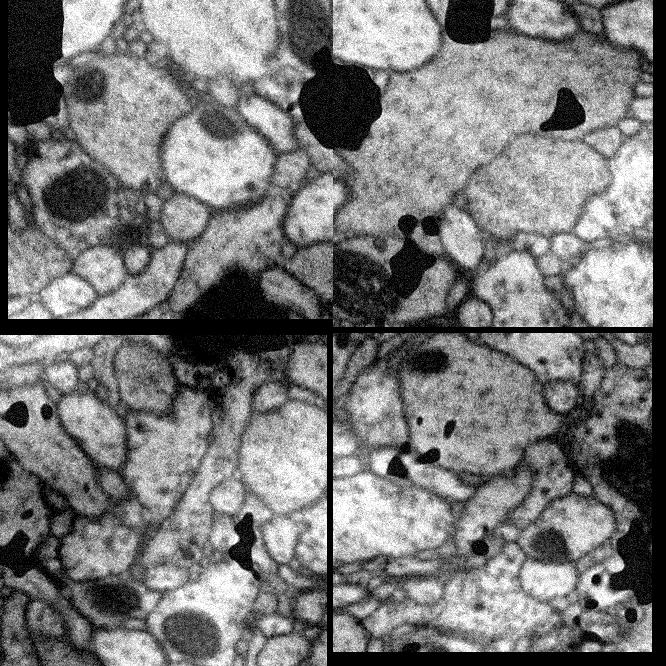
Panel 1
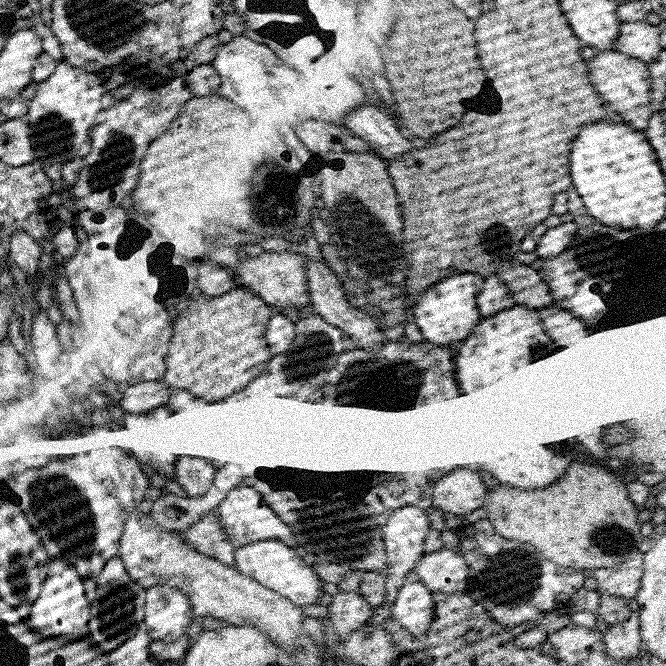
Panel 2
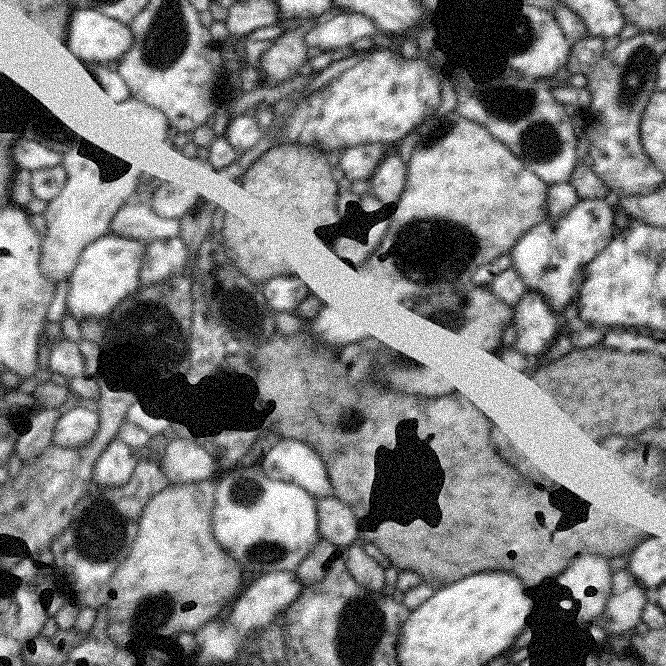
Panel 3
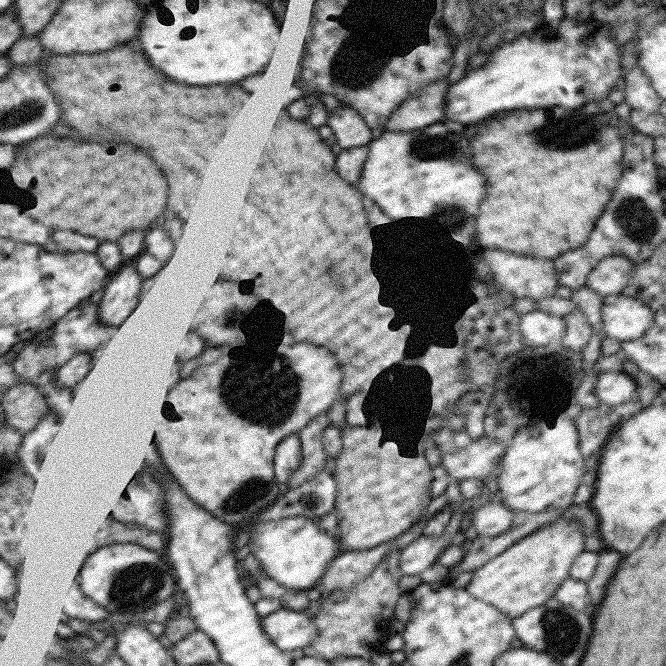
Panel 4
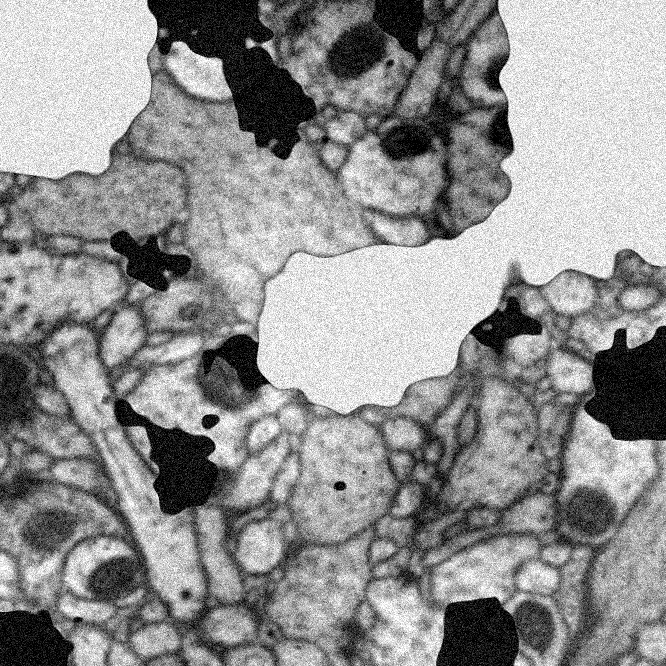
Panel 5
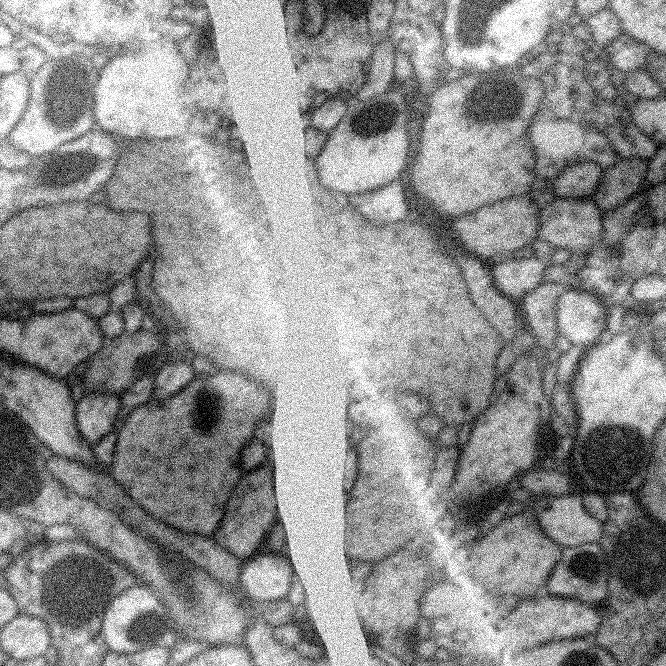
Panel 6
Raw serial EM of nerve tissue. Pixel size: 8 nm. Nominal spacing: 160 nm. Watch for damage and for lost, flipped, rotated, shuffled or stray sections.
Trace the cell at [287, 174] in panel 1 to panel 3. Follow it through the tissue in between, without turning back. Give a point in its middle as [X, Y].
[337, 525]

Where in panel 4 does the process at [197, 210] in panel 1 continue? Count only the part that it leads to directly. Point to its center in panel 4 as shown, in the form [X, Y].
[526, 277]

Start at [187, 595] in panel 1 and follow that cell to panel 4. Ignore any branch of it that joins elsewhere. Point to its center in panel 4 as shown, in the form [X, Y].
[453, 641]

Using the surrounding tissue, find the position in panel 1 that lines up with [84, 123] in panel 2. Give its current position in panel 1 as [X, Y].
[550, 517]

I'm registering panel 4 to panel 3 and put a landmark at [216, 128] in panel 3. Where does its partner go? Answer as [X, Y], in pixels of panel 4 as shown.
[438, 566]

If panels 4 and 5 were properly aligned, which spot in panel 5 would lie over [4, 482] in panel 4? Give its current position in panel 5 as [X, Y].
[41, 498]

